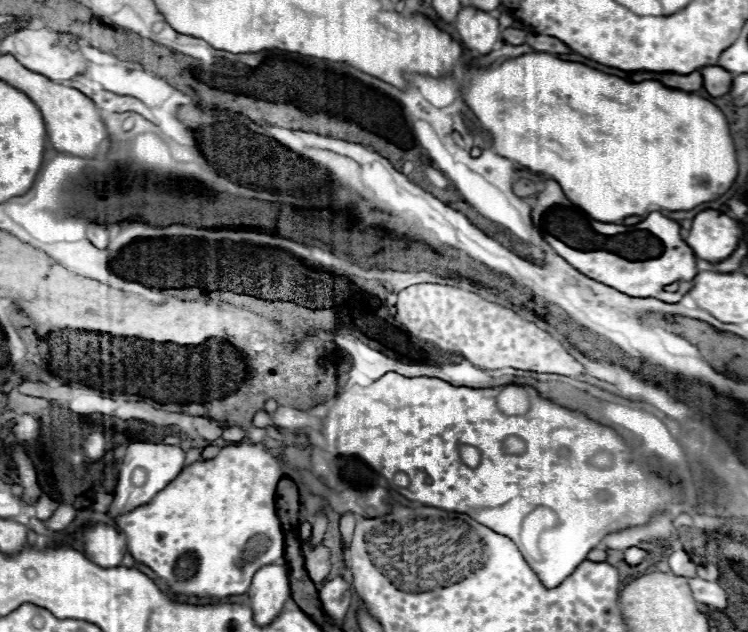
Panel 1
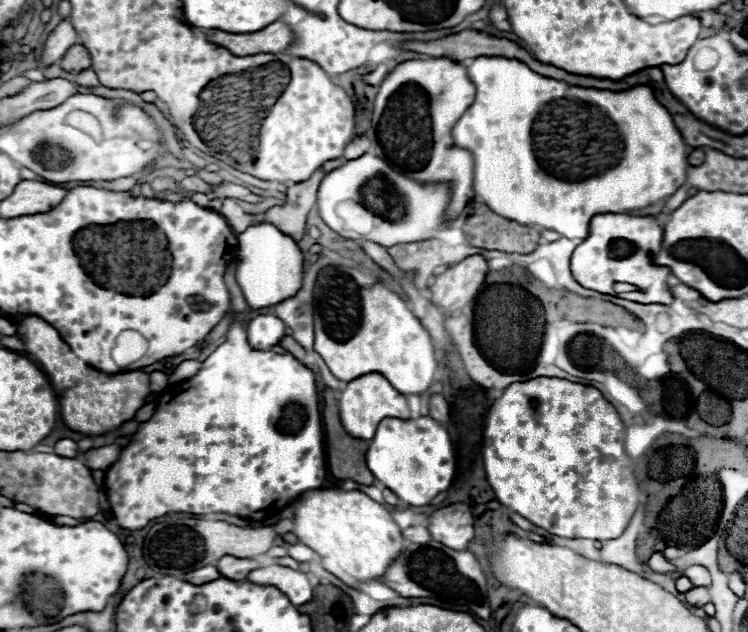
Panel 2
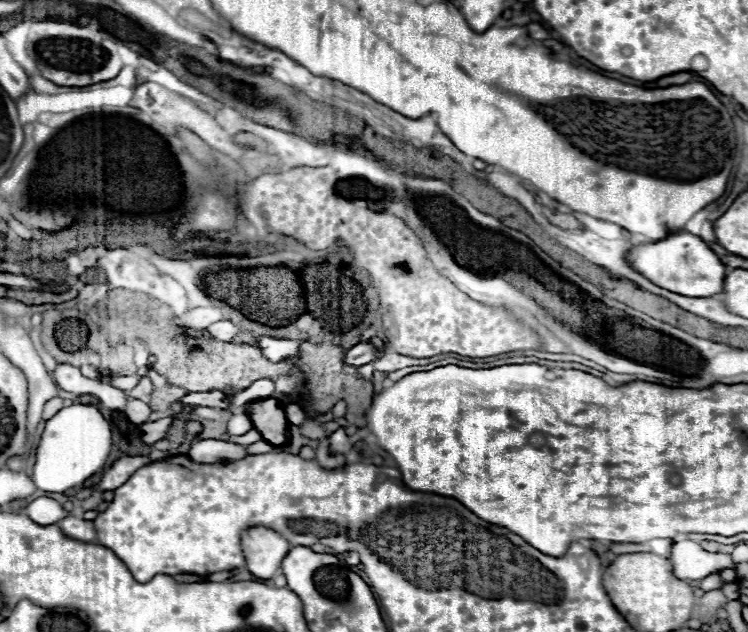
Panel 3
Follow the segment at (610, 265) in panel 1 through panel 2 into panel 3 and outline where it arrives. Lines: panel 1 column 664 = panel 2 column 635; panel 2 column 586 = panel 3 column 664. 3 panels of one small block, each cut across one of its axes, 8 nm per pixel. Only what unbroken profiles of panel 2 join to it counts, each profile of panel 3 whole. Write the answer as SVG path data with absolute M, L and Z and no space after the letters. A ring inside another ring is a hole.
M686 230L672 232L658 242L636 244L626 254L626 260L638 274L642 274L652 284L676 294L694 296L694 298L710 298L714 294L720 294L722 280L726 276L726 266L708 248L708 244Z

